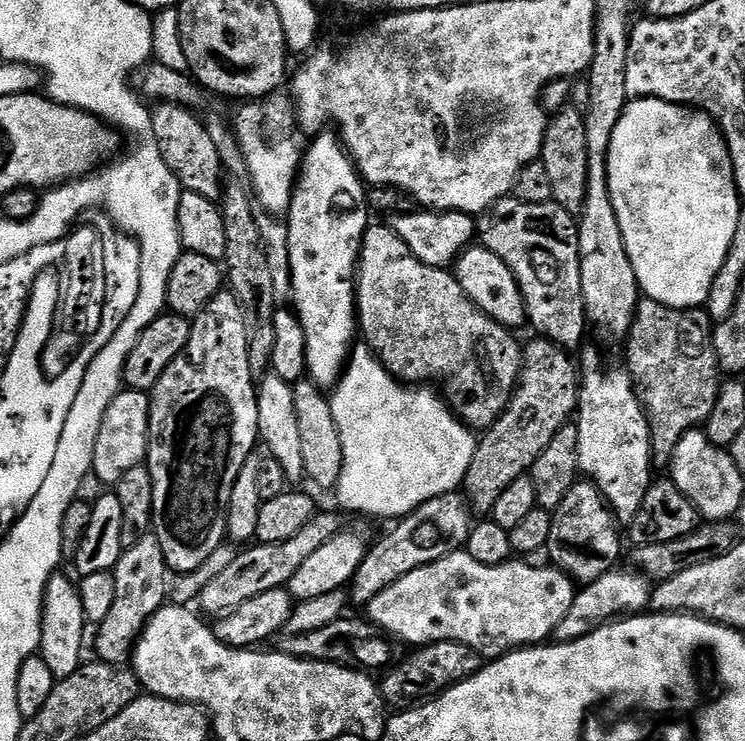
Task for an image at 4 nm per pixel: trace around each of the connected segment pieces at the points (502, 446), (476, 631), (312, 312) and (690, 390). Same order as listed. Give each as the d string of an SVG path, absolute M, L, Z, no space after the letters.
M535 339L523 345L516 393L504 413L479 437L474 462L470 462L470 470L466 470L462 491L468 497L473 513L491 514L506 486L531 473L534 462L538 462L538 454L550 446L550 438L554 438L554 434L569 423L576 411L576 401L580 398L580 376L573 357L571 360L568 357L571 355L553 340Z
M461 550L418 570L410 570L410 574L398 578L394 586L386 586L378 598L366 605L366 616L387 635L408 646L453 640L470 646L479 656L495 658L515 652L517 648L543 645L555 633L558 622L566 618L577 591L572 577L555 566L542 570L534 570L534 566L523 562L482 566L482 562L474 562L466 550Z
M325 130L313 140L316 141L309 148L307 145L300 161L296 187L292 189L292 201L286 213L288 265L292 271L292 296L296 300L294 311L306 334L307 375L319 388L328 390L340 383L348 357L352 355L352 339L355 336L357 339L358 336L354 277L360 262L360 243L364 241L364 229L370 223L370 212L366 207L368 193L365 181L361 180L351 156L340 143L339 135L335 131Z
M647 298L641 299L636 307L636 317L626 337L626 367L632 376L636 397L648 415L652 458L657 469L671 465L678 442L682 442L687 432L707 425L710 410L718 402L722 373L709 331L713 324L703 307L671 308Z

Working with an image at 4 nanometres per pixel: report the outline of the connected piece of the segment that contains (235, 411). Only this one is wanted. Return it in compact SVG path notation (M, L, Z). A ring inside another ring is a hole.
M222 290L194 317L190 342L186 342L182 354L166 366L166 374L158 378L150 393L150 438L146 467L154 482L152 528L154 535L160 539L162 554L173 573L198 570L206 558L225 543L230 490L234 490L238 470L242 470L249 454L257 451L260 440L257 387L257 381L250 374L244 311L232 291Z

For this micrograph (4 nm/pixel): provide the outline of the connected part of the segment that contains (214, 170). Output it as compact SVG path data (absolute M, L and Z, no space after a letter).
M163 102L157 103L151 109L151 113L155 144L166 162L166 166L170 166L174 178L178 178L181 189L194 194L202 194L202 198L219 201L226 173L219 160L218 149L214 146L213 139L207 134L201 117L193 109L183 108L181 104Z

